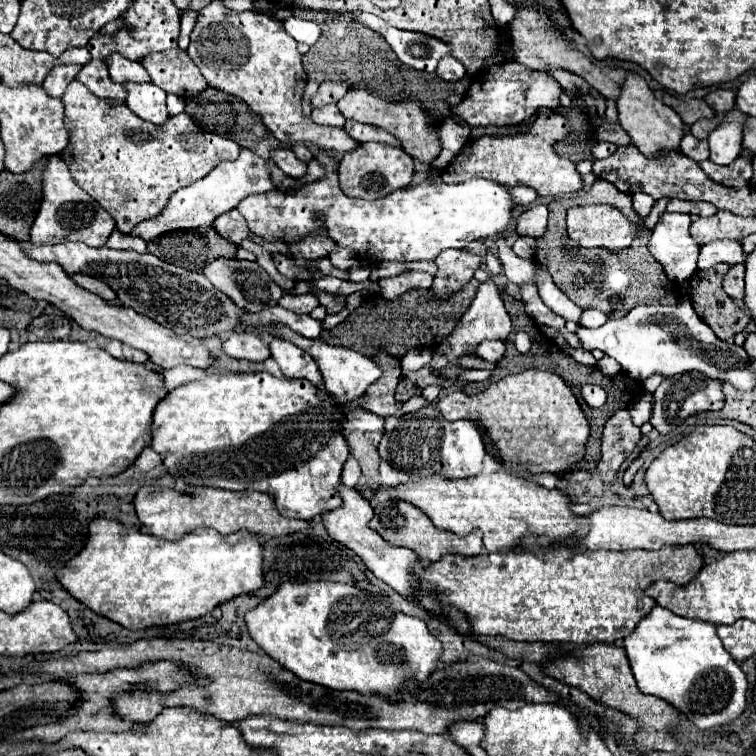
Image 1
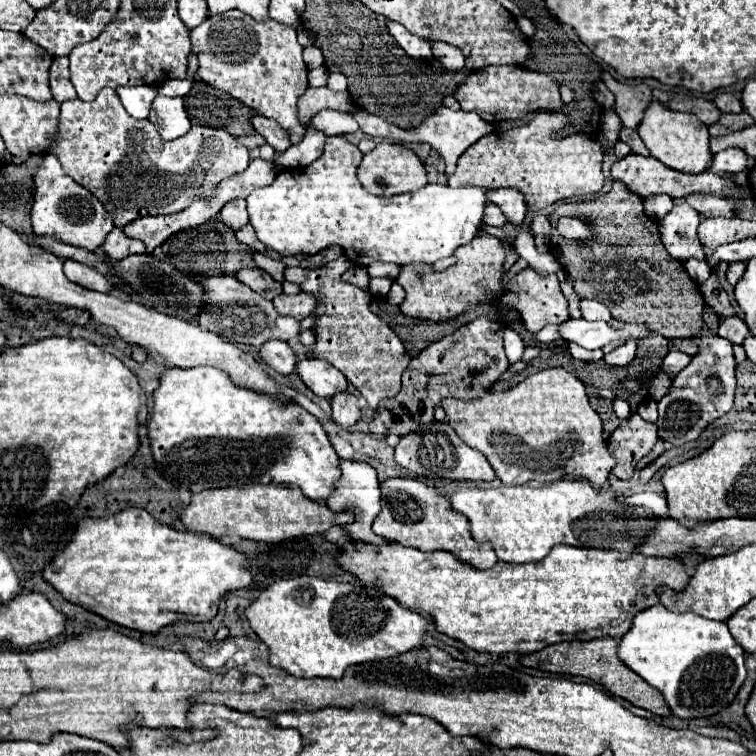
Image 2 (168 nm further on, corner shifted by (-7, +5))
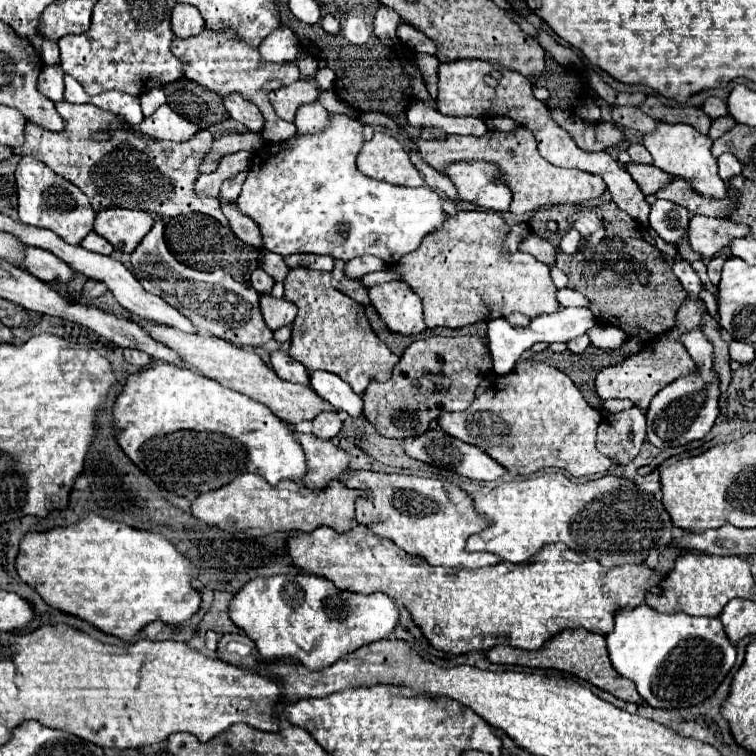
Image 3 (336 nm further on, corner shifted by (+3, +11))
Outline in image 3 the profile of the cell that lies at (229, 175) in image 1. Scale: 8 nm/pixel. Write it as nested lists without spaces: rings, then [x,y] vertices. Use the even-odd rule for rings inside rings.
[[[106,209],[98,211],[94,219],[94,231],[102,233],[116,251],[132,253],[144,235],[154,225],[154,219],[146,211],[134,209]]]

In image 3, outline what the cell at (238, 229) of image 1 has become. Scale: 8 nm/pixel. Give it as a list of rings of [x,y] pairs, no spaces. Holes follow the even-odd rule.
[[[238,173],[236,177],[226,179],[226,181],[222,183],[220,197],[222,197],[222,199],[228,199],[228,201],[236,201],[236,199],[238,199],[238,195],[240,195],[240,189],[242,189],[244,179],[246,179],[246,173]]]

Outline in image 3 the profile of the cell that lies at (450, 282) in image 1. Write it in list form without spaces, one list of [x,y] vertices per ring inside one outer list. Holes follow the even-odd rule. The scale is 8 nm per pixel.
[[[460,211],[456,215],[446,215],[442,229],[428,233],[420,247],[410,255],[402,257],[394,271],[402,275],[402,281],[408,283],[414,293],[424,303],[424,321],[430,329],[436,327],[464,327],[476,321],[490,321],[498,317],[508,317],[514,311],[520,311],[528,317],[538,317],[542,313],[558,311],[558,299],[554,283],[550,277],[550,267],[536,261],[528,253],[506,253],[504,241],[510,227],[494,211]]]

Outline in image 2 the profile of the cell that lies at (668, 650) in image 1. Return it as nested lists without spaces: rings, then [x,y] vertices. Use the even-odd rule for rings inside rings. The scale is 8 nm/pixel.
[[[660,603],[640,611],[634,617],[630,631],[620,639],[618,649],[620,649],[620,659],[632,671],[636,671],[646,683],[660,689],[672,713],[680,719],[710,717],[720,713],[724,707],[728,707],[734,701],[738,689],[746,679],[744,649],[734,641],[726,623],[710,621],[696,613],[672,613]]]

